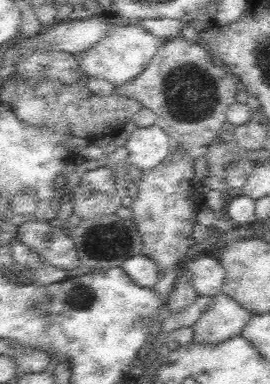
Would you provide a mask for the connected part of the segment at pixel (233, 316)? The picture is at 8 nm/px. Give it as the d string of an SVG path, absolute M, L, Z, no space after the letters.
M221 293L219 297L215 297L213 305L201 315L201 319L191 327L195 335L193 343L219 345L221 341L239 337L245 323L251 317L253 315L245 307L241 307L235 299Z

